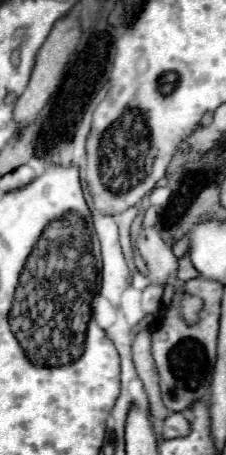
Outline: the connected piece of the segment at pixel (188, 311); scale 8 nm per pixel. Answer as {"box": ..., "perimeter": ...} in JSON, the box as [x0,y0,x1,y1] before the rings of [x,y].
{"box":[181,296,201,324],"perimeter":[[[183,296],[181,306],[183,306],[183,318],[185,318],[185,322],[189,322],[189,324],[197,322],[197,314],[201,310],[201,300],[195,298],[195,296]]]}

